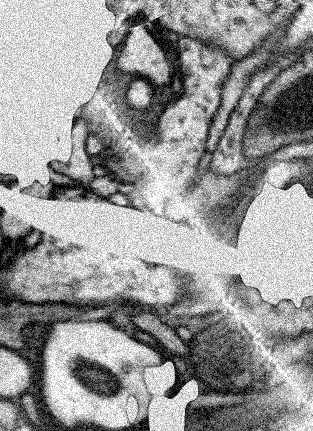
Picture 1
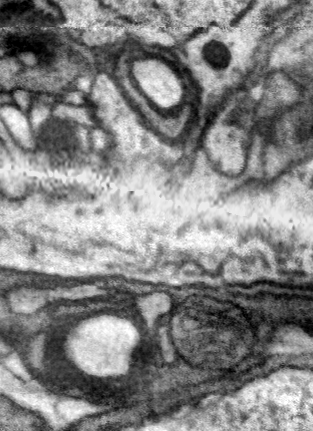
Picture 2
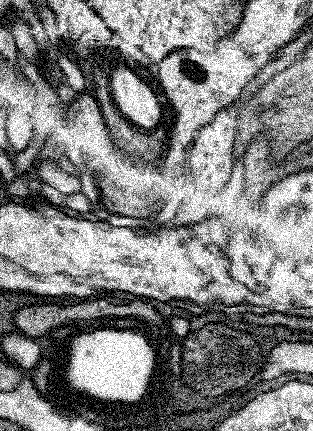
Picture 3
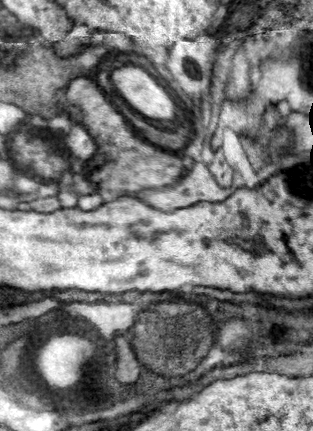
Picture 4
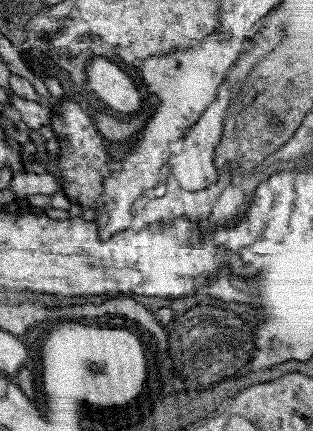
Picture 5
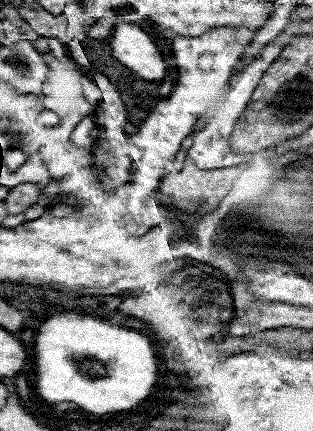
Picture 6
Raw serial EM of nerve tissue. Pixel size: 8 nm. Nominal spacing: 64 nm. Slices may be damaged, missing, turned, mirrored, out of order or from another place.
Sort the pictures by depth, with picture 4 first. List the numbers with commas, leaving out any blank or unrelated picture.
4, 2, 3, 5, 6, 1

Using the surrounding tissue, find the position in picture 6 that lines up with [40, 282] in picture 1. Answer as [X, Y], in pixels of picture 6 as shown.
[37, 255]

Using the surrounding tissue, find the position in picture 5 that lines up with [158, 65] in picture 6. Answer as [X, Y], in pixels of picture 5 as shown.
[129, 95]

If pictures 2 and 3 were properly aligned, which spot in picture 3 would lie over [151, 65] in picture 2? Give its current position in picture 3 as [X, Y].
[131, 86]

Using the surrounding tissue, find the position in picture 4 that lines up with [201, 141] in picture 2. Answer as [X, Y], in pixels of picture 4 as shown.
[200, 159]

